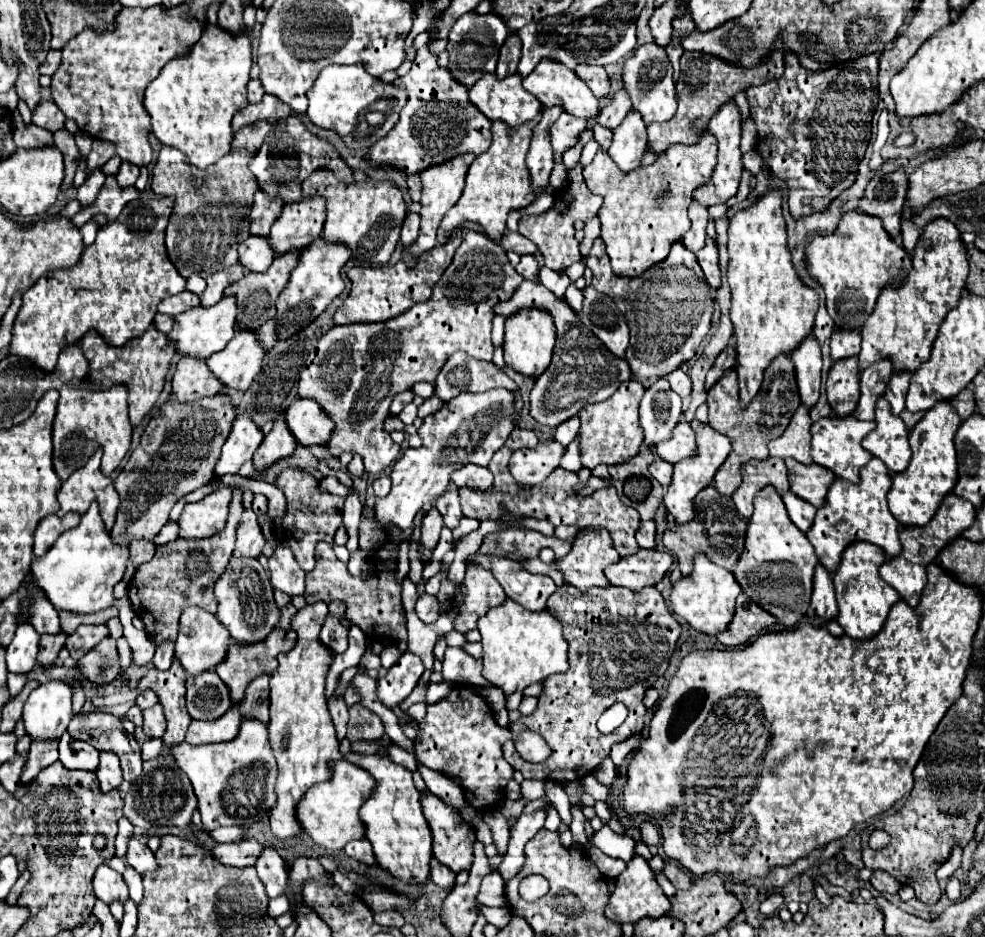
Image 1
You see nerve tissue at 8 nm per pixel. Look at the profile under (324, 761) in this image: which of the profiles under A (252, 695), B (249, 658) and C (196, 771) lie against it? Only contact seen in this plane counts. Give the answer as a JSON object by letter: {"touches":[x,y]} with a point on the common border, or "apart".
{"A":{"touches":[269,700]},"B":{"touches":[286,651]},"C":{"touches":[276,768]}}

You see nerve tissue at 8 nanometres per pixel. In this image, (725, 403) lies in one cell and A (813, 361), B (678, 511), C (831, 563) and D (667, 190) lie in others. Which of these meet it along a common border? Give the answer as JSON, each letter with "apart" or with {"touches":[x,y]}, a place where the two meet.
{"A":{"touches":[795,379]},"B":{"touches":[729,452]},"C":"apart","D":"apart"}

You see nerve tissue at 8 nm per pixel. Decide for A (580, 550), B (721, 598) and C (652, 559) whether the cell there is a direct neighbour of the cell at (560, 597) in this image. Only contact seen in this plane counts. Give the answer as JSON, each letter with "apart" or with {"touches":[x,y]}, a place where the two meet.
{"A":{"touches":[588,589]},"B":{"touches":[672,612]},"C":{"touches":[631,589]}}

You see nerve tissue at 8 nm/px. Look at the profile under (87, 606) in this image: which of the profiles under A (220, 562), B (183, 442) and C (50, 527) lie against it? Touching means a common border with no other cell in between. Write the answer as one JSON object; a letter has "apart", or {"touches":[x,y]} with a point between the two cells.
{"A":{"touches":[150,637]},"B":{"touches":[115,542]},"C":{"touches":[58,537]}}

